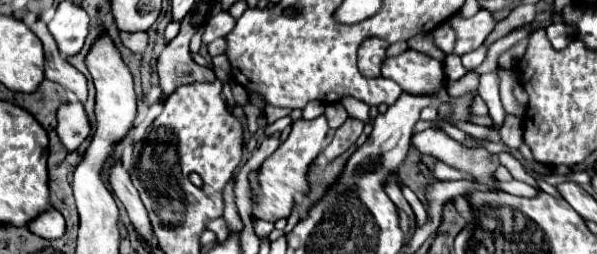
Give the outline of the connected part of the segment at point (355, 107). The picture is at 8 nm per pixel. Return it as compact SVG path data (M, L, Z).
M346 97L340 103L346 107L346 111L348 111L350 117L362 119L364 123L372 123L372 119L370 119L370 107L366 103L362 103L362 101L354 99L354 97Z

